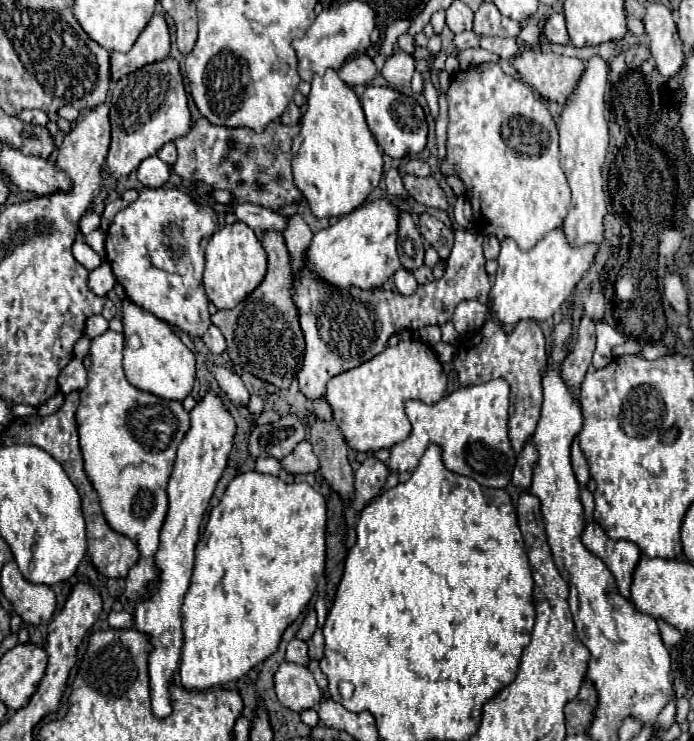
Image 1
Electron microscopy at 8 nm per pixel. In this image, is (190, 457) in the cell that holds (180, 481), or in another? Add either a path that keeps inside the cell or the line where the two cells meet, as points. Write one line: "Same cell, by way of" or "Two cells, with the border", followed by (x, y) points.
Same cell, by way of (192, 472)

